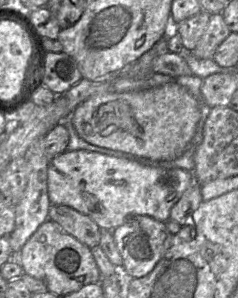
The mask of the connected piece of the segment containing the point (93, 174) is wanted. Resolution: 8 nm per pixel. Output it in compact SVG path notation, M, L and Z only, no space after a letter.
M65 151L49 160L48 196L52 205L66 205L90 217L102 230L112 231L129 217L145 215L166 222L172 206L194 183L193 172L144 166L97 152Z

